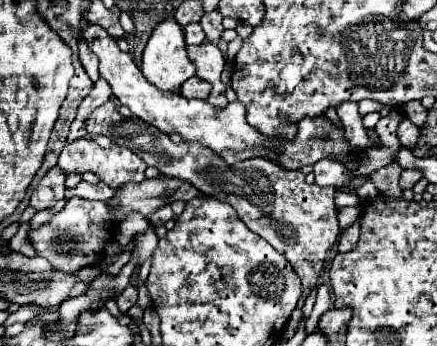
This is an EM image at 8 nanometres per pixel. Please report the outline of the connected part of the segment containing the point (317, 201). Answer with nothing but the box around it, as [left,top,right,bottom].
[86,100,340,288]

